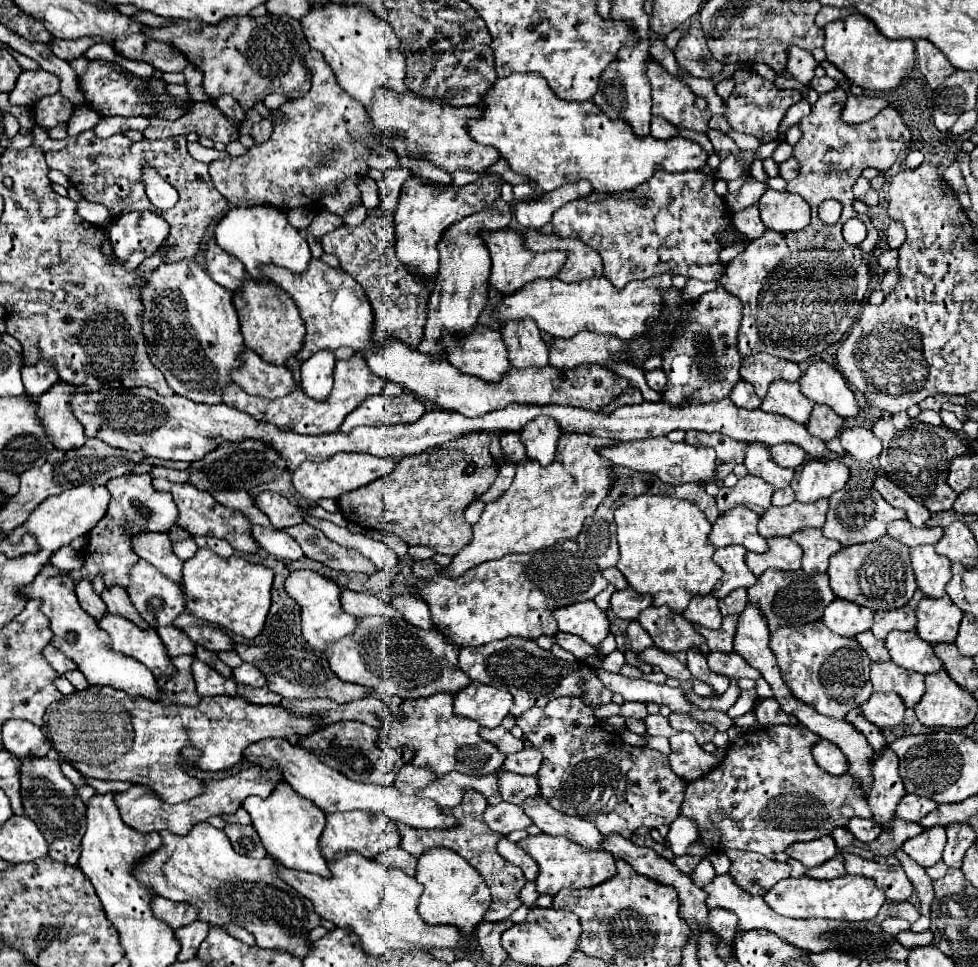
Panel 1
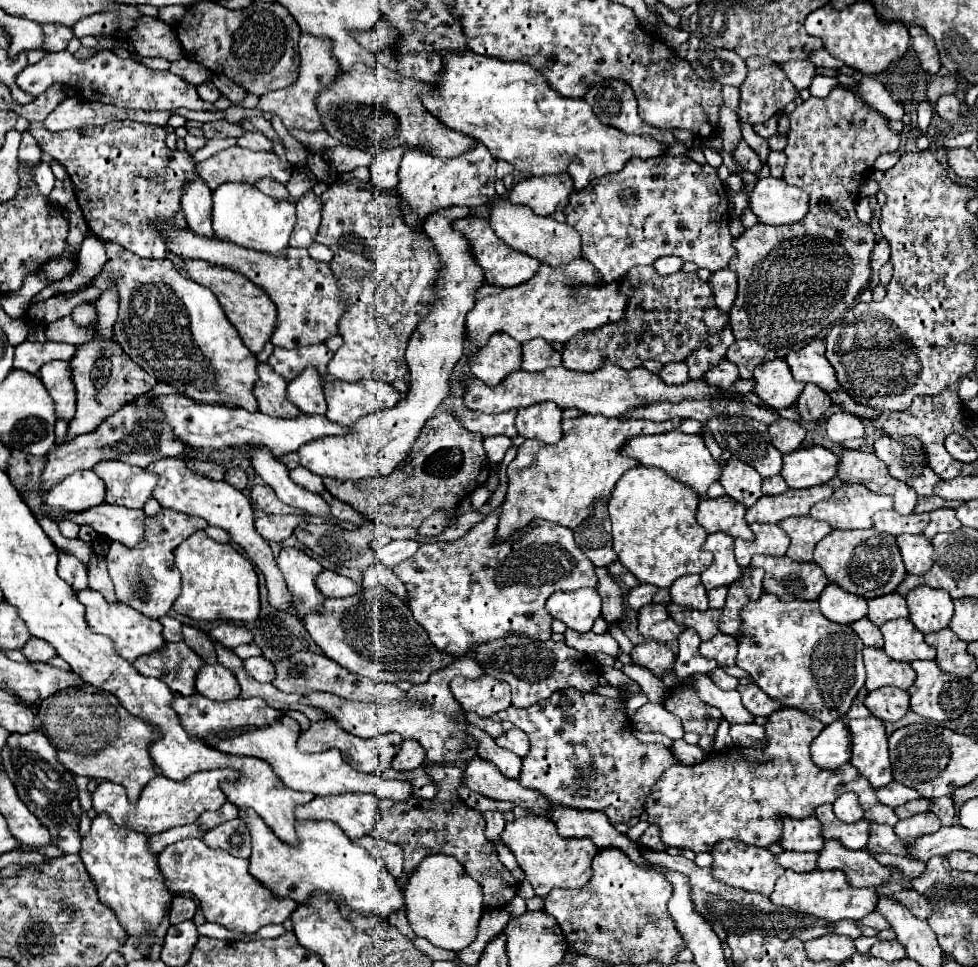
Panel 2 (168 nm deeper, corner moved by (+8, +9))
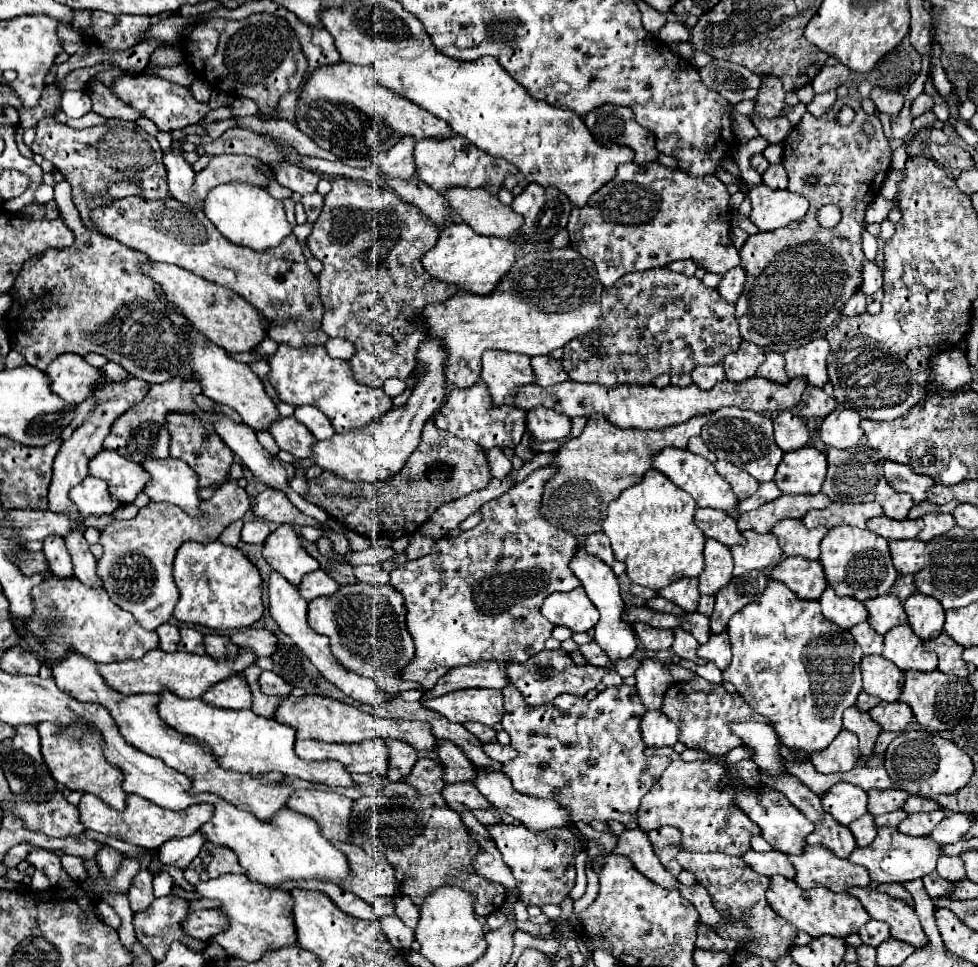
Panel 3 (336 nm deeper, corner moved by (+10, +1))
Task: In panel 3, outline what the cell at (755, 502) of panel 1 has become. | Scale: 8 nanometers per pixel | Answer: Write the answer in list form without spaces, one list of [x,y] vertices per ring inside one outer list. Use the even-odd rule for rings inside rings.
[[[716,460],[716,462],[714,462],[714,468],[716,468],[716,472],[732,486],[732,490],[734,490],[736,496],[738,496],[738,500],[746,500],[746,498],[752,496],[752,494],[758,490],[758,486],[760,486],[760,482],[758,482],[756,478],[752,478],[748,472],[736,468],[734,464],[730,464],[730,462],[726,462],[726,460]]]

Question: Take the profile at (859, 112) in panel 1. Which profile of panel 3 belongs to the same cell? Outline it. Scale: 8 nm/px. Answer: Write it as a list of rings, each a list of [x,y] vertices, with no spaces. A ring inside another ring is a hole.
[[[874,88],[870,92],[870,98],[874,100],[876,108],[882,112],[882,114],[898,114],[904,106],[904,96],[898,94],[898,92],[886,92],[884,88]]]

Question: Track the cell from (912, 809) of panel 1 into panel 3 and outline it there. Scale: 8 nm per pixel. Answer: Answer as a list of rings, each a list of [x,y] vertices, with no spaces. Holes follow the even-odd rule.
[[[868,790],[868,812],[872,816],[880,816],[886,812],[900,810],[904,800],[908,798],[908,792],[904,790]]]

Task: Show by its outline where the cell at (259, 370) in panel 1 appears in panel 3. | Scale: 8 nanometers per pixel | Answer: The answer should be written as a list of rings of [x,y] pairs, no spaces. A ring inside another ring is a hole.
[[[296,418],[276,420],[270,428],[270,434],[278,442],[280,450],[286,450],[296,458],[308,458],[312,454],[312,446],[316,444],[316,438]]]

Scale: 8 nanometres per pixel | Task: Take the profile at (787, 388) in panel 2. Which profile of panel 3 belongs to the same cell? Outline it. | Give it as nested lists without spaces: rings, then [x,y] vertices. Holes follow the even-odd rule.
[[[768,352],[764,364],[758,368],[758,376],[770,378],[774,382],[788,382],[788,374],[784,370],[784,356],[778,352]]]

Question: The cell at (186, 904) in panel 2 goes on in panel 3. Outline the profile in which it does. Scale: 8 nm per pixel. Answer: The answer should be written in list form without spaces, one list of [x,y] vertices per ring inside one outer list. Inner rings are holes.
[[[198,910],[192,912],[184,920],[184,932],[198,938],[198,940],[210,940],[212,936],[220,934],[220,930],[228,924],[228,918],[224,918],[224,912],[220,910]]]

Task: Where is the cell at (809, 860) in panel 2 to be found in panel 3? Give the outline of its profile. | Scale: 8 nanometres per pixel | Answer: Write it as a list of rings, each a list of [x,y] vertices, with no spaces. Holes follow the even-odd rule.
[[[748,850],[748,852],[742,856],[742,860],[744,860],[754,872],[758,872],[758,874],[762,874],[762,876],[768,876],[768,878],[774,876],[774,874],[782,874],[784,878],[792,878],[792,876],[796,874],[794,866],[788,862],[788,856],[782,854],[782,852],[776,852],[776,850],[764,852],[764,854],[754,852],[754,850]]]

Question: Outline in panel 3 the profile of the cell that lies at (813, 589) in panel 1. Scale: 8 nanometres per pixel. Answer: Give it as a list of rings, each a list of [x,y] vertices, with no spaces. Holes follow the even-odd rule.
[[[798,556],[782,560],[772,570],[772,578],[786,584],[800,598],[806,598],[806,600],[818,600],[828,586],[822,564],[818,560],[806,560]]]

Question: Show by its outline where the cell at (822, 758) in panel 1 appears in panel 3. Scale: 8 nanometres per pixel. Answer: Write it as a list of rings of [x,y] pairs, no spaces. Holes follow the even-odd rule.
[[[842,730],[828,748],[816,752],[810,756],[814,768],[820,774],[832,774],[832,772],[848,772],[854,768],[854,764],[860,758],[860,748],[858,748],[858,738]]]

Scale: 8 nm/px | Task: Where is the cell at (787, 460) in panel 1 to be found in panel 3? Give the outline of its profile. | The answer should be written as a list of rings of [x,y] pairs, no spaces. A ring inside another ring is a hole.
[[[786,410],[774,418],[774,438],[784,452],[792,452],[806,446],[810,436],[808,436],[806,422],[794,412]]]

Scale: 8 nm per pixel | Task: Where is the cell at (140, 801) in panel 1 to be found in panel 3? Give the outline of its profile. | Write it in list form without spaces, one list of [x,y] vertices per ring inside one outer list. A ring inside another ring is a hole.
[[[84,794],[78,804],[78,814],[80,814],[80,822],[86,826],[86,830],[94,830],[94,832],[124,840],[124,842],[140,846],[144,850],[156,850],[172,838],[184,838],[184,836],[196,832],[204,822],[208,822],[212,818],[212,806],[196,804],[182,812],[174,812],[174,810],[160,808],[142,796],[128,794],[126,808],[122,812],[118,812],[118,810],[112,810],[110,806],[106,806],[104,802],[100,802],[100,798],[96,798],[94,794]]]

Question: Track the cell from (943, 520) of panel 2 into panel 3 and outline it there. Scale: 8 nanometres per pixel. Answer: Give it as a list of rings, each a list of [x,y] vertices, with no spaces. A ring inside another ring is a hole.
[[[928,512],[928,514],[922,516],[922,520],[924,520],[924,528],[918,534],[918,538],[922,542],[930,542],[934,536],[946,534],[952,526],[956,526],[952,514],[932,514],[932,512]]]

